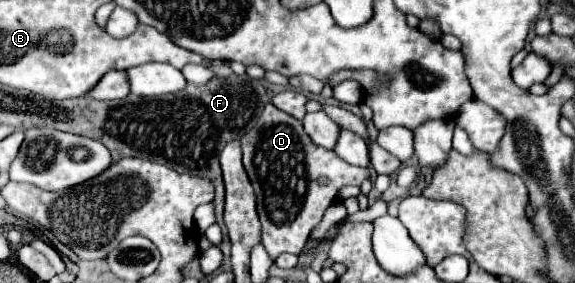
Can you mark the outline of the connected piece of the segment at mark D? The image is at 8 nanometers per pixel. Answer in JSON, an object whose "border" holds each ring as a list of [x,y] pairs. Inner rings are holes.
{"border":[[[273,104],[265,106],[257,126],[241,138],[243,166],[257,194],[257,212],[263,224],[263,246],[275,260],[279,254],[301,254],[305,242],[315,224],[323,218],[323,212],[331,206],[343,186],[361,186],[369,178],[367,168],[357,168],[341,158],[333,150],[313,144],[303,124],[291,118]],[[319,178],[327,178],[327,184],[319,184]]]}

